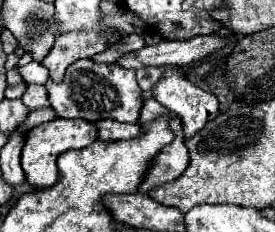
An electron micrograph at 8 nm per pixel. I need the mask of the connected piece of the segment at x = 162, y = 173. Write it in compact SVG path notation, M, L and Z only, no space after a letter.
M174 118L170 122L170 128L174 132L174 140L152 162L144 182L140 184L140 192L142 194L148 194L152 188L158 188L158 186L164 186L168 182L174 182L186 170L186 166L190 162L188 150L184 146L184 138L182 138L180 120Z

